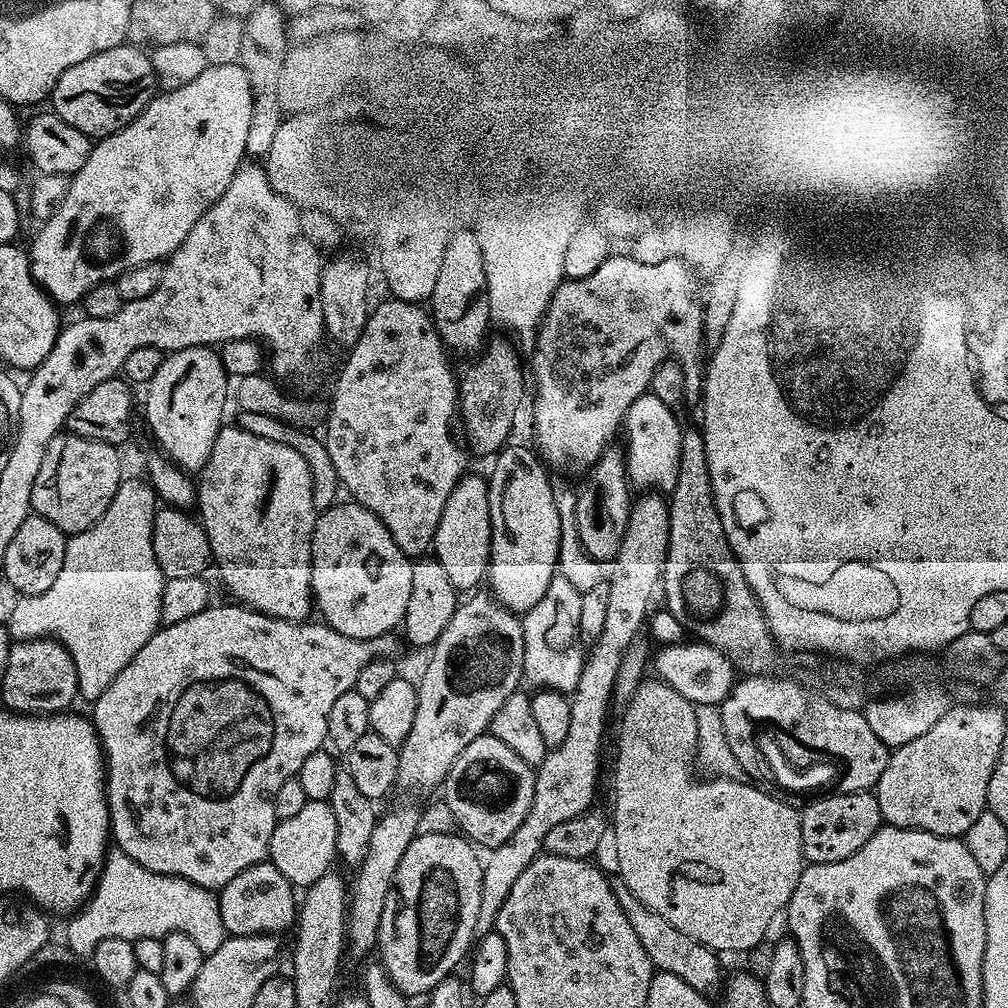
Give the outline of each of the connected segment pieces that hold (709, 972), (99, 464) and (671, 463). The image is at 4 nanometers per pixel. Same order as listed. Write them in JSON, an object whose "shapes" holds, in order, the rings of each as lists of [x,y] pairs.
{"shapes":[[[[616,878],[612,880],[612,892],[618,898],[622,910],[630,921],[630,927],[634,929],[634,934],[638,934],[638,942],[642,942],[642,950],[650,958],[653,969],[656,972],[669,972],[682,978],[689,986],[694,986],[694,990],[705,994],[712,994],[712,991],[719,989],[722,984],[720,976],[721,957],[705,944],[699,944],[694,938],[682,934],[682,930],[674,930],[662,914],[654,914],[650,906],[646,906],[634,895],[624,884],[624,881]]],[[[65,431],[46,446],[46,458],[42,458],[38,478],[34,478],[34,494],[30,494],[32,511],[54,522],[66,534],[81,532],[106,514],[106,506],[110,506],[120,482],[116,445]]],[[[650,394],[640,396],[624,415],[622,425],[622,451],[628,467],[628,479],[640,490],[659,490],[671,493],[674,482],[678,478],[678,462],[682,450],[682,423],[677,413],[662,398],[654,398]]]]}

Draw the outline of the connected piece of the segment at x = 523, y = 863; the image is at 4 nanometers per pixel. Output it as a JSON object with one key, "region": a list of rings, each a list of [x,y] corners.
{"region":[[[640,494],[637,500],[635,497],[628,513],[622,546],[618,546],[618,554],[611,561],[612,573],[606,576],[610,586],[606,623],[598,642],[587,649],[582,678],[578,678],[578,686],[570,693],[570,734],[566,734],[562,746],[549,750],[544,761],[535,769],[534,802],[530,802],[530,810],[526,818],[522,818],[522,826],[518,826],[506,842],[491,849],[483,861],[482,902],[478,910],[477,933],[495,929],[502,902],[506,902],[514,882],[518,882],[518,874],[530,866],[535,856],[541,855],[547,832],[566,822],[566,818],[578,818],[595,805],[592,803],[596,800],[596,787],[600,784],[600,755],[604,752],[608,708],[613,707],[614,678],[618,678],[618,665],[622,662],[622,654],[626,654],[626,646],[641,635],[643,628],[640,627],[643,624],[645,627],[649,619],[648,603],[655,592],[657,595],[662,584],[669,534],[665,497],[660,494]]]}

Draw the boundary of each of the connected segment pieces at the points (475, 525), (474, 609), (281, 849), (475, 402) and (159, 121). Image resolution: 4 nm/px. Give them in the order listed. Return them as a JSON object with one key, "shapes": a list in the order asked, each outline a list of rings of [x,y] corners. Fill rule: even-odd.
{"shapes":[[[[466,474],[454,486],[454,490],[450,490],[450,498],[446,498],[438,530],[432,539],[431,551],[442,570],[446,570],[457,593],[468,594],[485,583],[491,549],[492,523],[488,481],[483,475],[480,477]]],[[[484,590],[469,595],[465,600],[468,600],[465,604],[464,601],[457,603],[454,618],[446,622],[446,630],[442,630],[432,645],[432,657],[418,679],[418,706],[414,710],[414,726],[398,748],[400,761],[397,789],[405,788],[408,792],[439,789],[450,774],[450,766],[458,754],[462,754],[462,750],[466,750],[474,738],[485,735],[491,729],[494,714],[502,710],[506,698],[518,691],[524,680],[524,626],[521,617],[501,606],[495,596]]],[[[308,800],[298,814],[277,823],[274,834],[270,834],[270,846],[268,847],[267,859],[278,870],[282,870],[282,875],[290,881],[297,889],[307,890],[311,884],[318,882],[322,874],[333,871],[337,863],[336,843],[338,842],[338,822],[334,822],[334,810],[326,800]]],[[[507,339],[494,340],[458,376],[458,420],[464,423],[464,432],[468,435],[467,447],[473,453],[476,451],[478,455],[488,457],[509,443],[508,435],[516,420],[516,407],[524,400],[524,376],[526,380],[525,369],[524,372],[520,369],[521,353]]],[[[240,63],[209,66],[187,86],[181,86],[179,90],[161,91],[159,94],[153,95],[152,101],[126,127],[114,134],[97,139],[93,143],[84,165],[70,177],[70,190],[66,190],[66,198],[62,201],[62,206],[58,206],[58,211],[49,220],[45,220],[39,225],[40,233],[33,238],[32,248],[30,247],[32,277],[44,289],[44,293],[49,296],[53,304],[57,306],[79,305],[85,294],[94,286],[115,281],[116,277],[121,276],[124,272],[134,270],[143,264],[167,261],[168,257],[178,250],[178,246],[182,246],[182,242],[186,242],[186,234],[190,234],[190,230],[194,230],[194,222],[198,222],[198,218],[202,218],[206,214],[209,206],[218,202],[218,198],[222,198],[226,186],[230,186],[230,178],[234,178],[240,165],[245,163],[246,134],[249,133],[251,104],[250,82],[247,80],[246,70]]]]}

